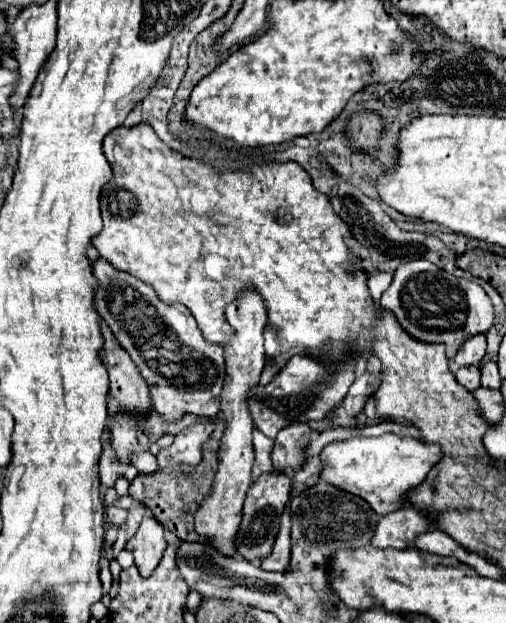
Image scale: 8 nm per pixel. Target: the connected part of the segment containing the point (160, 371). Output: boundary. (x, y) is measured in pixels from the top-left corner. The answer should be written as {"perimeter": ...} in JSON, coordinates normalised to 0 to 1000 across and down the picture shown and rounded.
{"perimeter":[[[204,414],[188,417],[184,430],[196,449],[188,478],[192,501],[287,607],[302,655],[330,677],[358,671],[366,661],[425,668],[433,661],[433,632],[445,604],[441,559],[405,549],[362,488],[322,488],[298,459],[227,433]]]}

